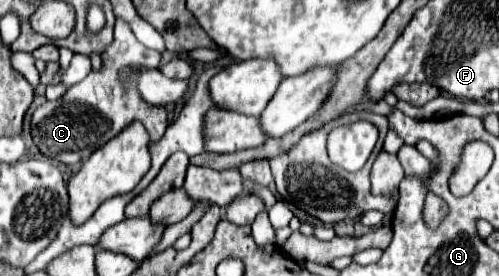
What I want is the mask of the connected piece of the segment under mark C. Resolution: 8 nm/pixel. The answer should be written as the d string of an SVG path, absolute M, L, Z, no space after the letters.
M116 18L114 26L114 46L102 54L104 68L100 72L92 70L92 74L70 86L68 92L56 102L44 102L32 116L32 138L40 152L48 158L54 158L62 164L78 164L84 162L94 150L104 146L110 138L118 136L126 122L142 122L148 130L150 142L162 138L168 128L168 110L164 104L150 104L142 100L136 82L122 82L120 70L140 66L146 70L156 70L160 66L162 54L146 48L132 32L130 24L122 18Z

